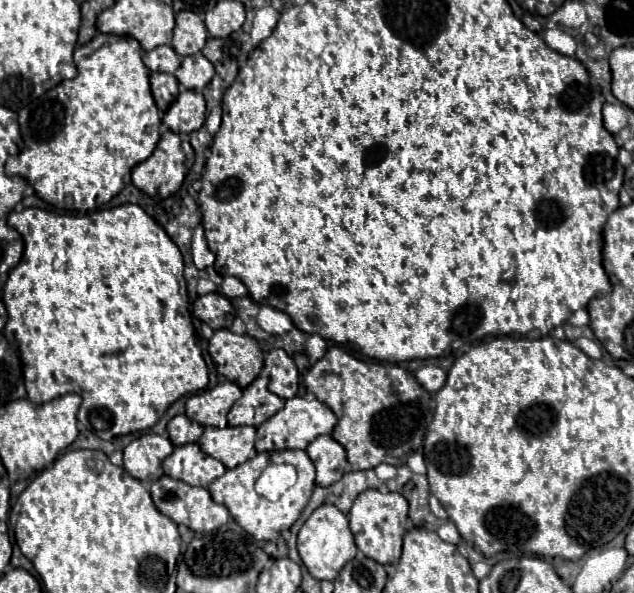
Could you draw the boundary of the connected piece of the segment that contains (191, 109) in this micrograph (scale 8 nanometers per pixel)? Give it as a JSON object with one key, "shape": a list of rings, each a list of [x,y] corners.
{"shape":[[[181,91],[167,109],[163,125],[175,133],[193,133],[205,123],[205,99],[197,91]]]}

